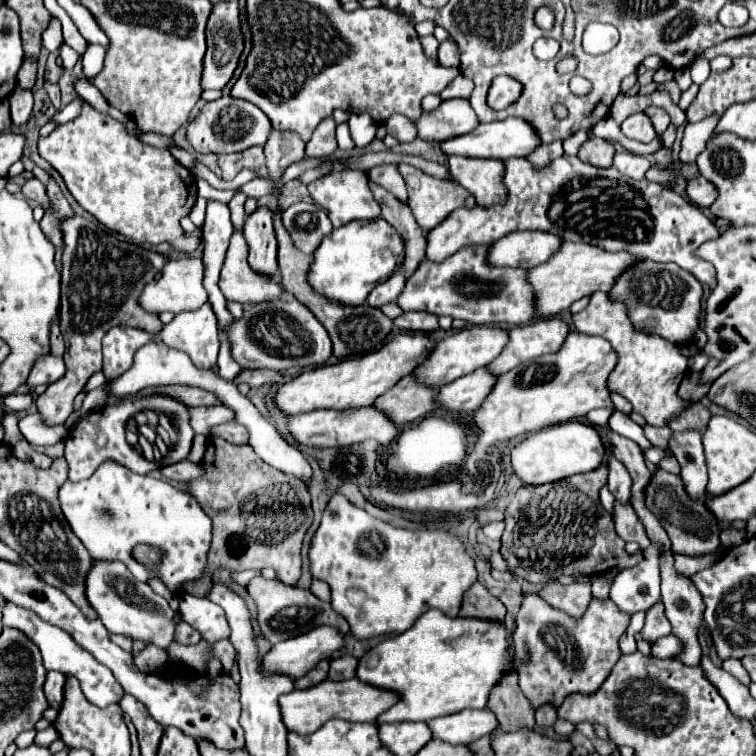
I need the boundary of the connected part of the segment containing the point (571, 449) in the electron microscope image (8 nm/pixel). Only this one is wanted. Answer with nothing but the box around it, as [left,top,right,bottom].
[511,421,605,487]

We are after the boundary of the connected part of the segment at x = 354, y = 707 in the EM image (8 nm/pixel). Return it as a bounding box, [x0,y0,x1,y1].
[279,679,395,735]

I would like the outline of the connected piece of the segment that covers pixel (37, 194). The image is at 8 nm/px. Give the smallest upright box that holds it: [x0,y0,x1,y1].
[21,179,49,209]

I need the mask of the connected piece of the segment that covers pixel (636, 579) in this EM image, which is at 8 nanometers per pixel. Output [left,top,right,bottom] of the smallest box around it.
[609,543,665,613]

